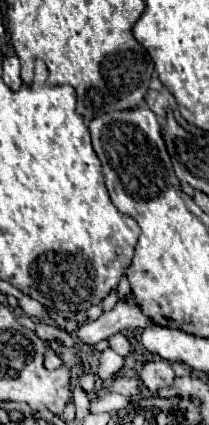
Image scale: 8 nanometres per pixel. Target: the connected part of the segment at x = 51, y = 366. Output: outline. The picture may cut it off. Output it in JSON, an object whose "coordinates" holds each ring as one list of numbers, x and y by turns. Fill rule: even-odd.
{"coordinates":[[45,342,45,362,43,362,43,366,45,366,47,370,57,370,61,364,63,364,63,360,61,360,59,354,51,348,51,342]]}

